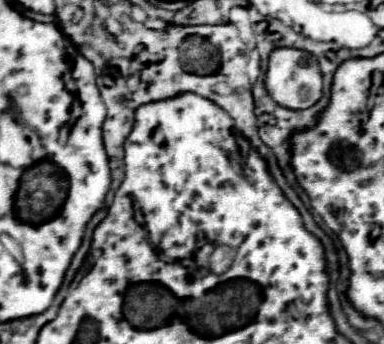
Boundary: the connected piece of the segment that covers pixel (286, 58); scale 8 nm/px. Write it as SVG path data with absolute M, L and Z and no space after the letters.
M289 47L273 49L269 55L269 65L265 73L265 89L273 101L277 101L279 105L287 109L311 107L313 103L321 99L321 89L323 89L323 79L319 73L317 57L301 49L289 49Z

